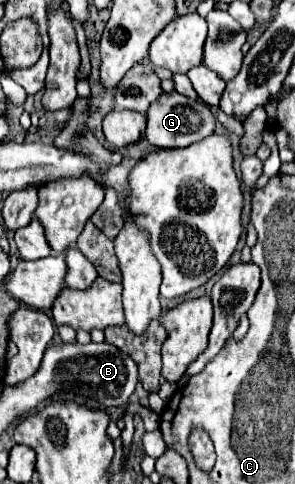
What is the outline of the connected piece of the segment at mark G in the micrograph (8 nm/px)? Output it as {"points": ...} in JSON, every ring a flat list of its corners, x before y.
{"points":[[176,91,162,93,148,109,146,113,148,127,146,127,146,139,150,145,158,149,172,149,172,147,188,147,192,143,198,143,206,137,210,137,216,129,216,117,210,111,210,107,202,99,190,99,186,95,180,95]]}

